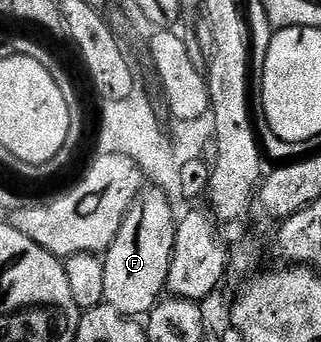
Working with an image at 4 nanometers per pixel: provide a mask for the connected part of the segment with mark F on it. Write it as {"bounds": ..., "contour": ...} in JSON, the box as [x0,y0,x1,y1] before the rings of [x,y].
{"bounds":[103,186,177,317],"contour":[[[146,186],[129,208],[115,241],[103,255],[103,293],[108,306],[121,315],[145,317],[161,302],[167,291],[167,273],[171,269],[176,232],[177,225],[173,222],[167,197],[157,186]]]}

